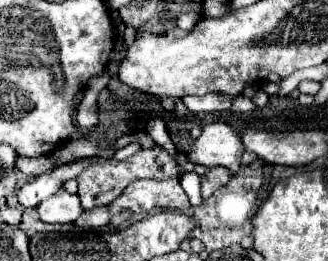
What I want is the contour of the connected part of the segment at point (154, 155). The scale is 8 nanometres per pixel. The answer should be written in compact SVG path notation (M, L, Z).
M150 148L150 150L140 150L134 156L126 158L126 160L114 160L114 158L100 158L100 156L92 156L90 158L90 166L84 168L76 180L78 180L78 196L82 202L84 210L90 210L94 206L100 204L110 204L112 200L116 200L122 190L138 180L138 178L154 178L154 180L168 180L168 178L180 178L186 170L170 156L170 152L166 152L164 148Z

